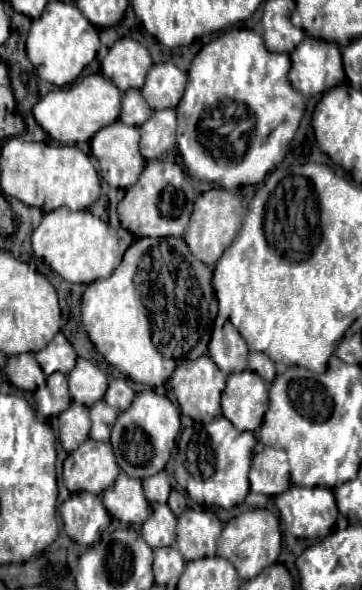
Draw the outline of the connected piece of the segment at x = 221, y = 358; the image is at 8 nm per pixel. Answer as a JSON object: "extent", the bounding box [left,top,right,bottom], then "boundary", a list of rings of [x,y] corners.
{"extent":[209,326,247,374],"boundary":[[[225,326],[223,336],[213,336],[209,342],[209,356],[225,374],[247,368],[247,344],[233,326]]]}

